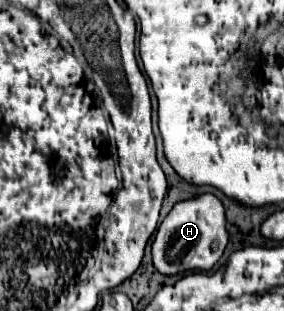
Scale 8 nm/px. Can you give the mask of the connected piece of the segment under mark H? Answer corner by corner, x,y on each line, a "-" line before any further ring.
199,194
181,200
161,222
153,240
153,264
161,274
177,274
185,270
211,270
229,242
227,216
215,194

